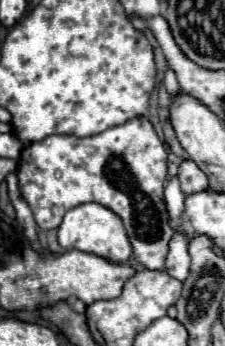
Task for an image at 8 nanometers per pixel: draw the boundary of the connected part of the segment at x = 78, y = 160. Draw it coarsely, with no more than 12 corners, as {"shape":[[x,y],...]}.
{"shape":[[140,116],[22,150],[42,230],[86,202],[120,216],[136,262],[174,236],[164,144]]}

